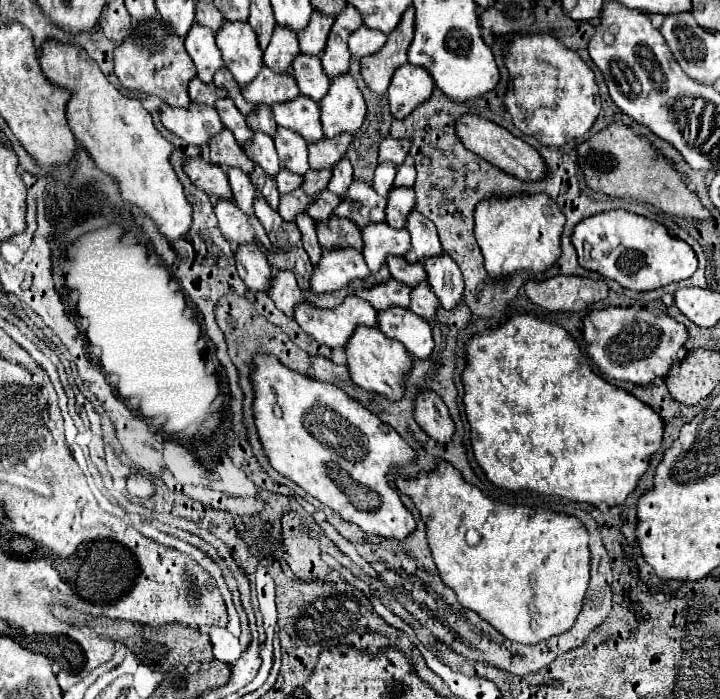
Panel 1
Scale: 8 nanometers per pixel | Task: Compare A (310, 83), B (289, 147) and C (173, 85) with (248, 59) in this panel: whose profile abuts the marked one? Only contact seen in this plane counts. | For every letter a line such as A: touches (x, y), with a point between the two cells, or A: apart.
A: apart
B: apart
C: apart

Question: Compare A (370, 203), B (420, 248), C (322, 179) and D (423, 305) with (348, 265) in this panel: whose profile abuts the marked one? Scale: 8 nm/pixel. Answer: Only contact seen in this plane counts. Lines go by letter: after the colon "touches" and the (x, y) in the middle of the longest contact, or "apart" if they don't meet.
A: apart
B: apart
C: apart
D: apart

